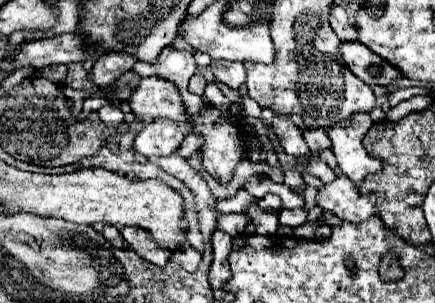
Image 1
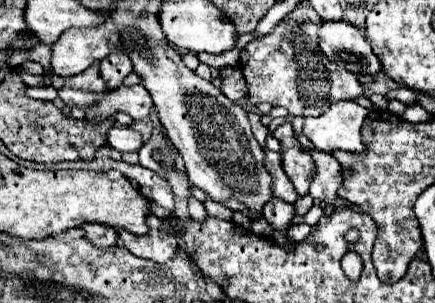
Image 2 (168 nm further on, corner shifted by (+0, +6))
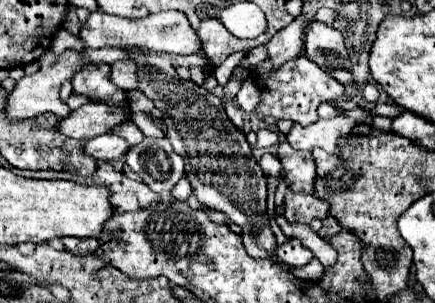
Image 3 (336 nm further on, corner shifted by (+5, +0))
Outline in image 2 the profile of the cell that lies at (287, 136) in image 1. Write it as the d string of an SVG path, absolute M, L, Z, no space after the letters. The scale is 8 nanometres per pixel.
M284 123L274 131L274 137L282 143L284 171L290 177L296 193L300 197L308 195L308 187L314 175L314 161L310 161L308 153L302 153L302 145L296 141L292 125Z

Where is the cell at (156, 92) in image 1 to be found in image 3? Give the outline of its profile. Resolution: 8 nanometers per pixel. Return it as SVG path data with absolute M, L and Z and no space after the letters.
M87 103L71 111L71 115L61 121L59 129L67 137L89 141L129 119L131 119L129 107L109 107L107 103Z

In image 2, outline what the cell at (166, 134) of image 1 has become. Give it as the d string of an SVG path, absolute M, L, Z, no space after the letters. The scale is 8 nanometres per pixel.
M112 127L108 131L108 145L118 149L120 153L128 153L128 151L138 151L142 147L142 135L130 127Z

